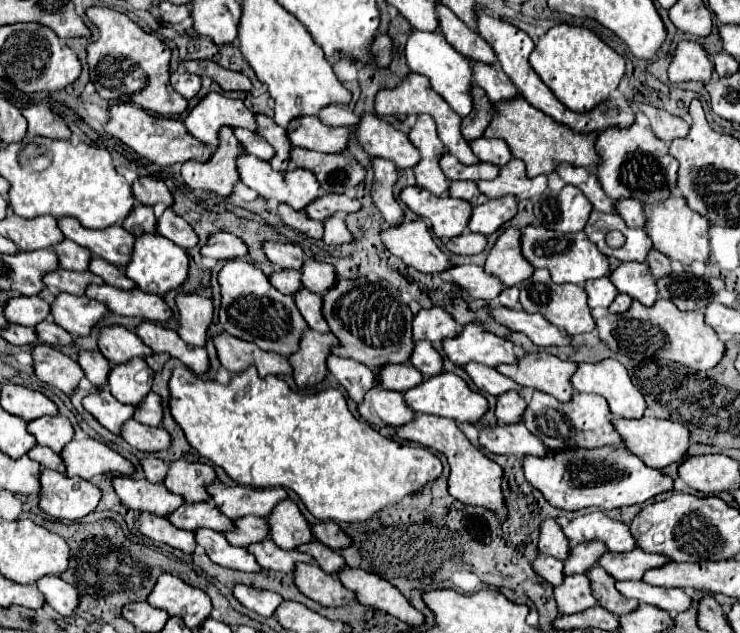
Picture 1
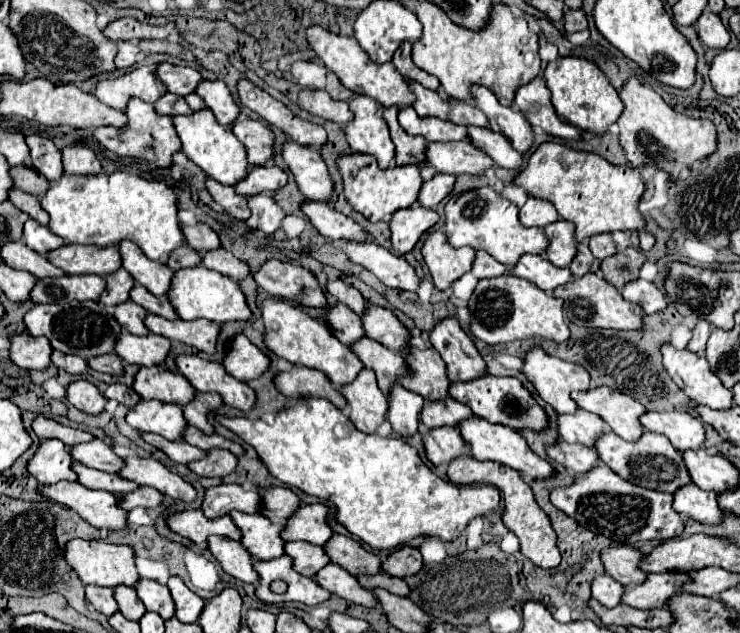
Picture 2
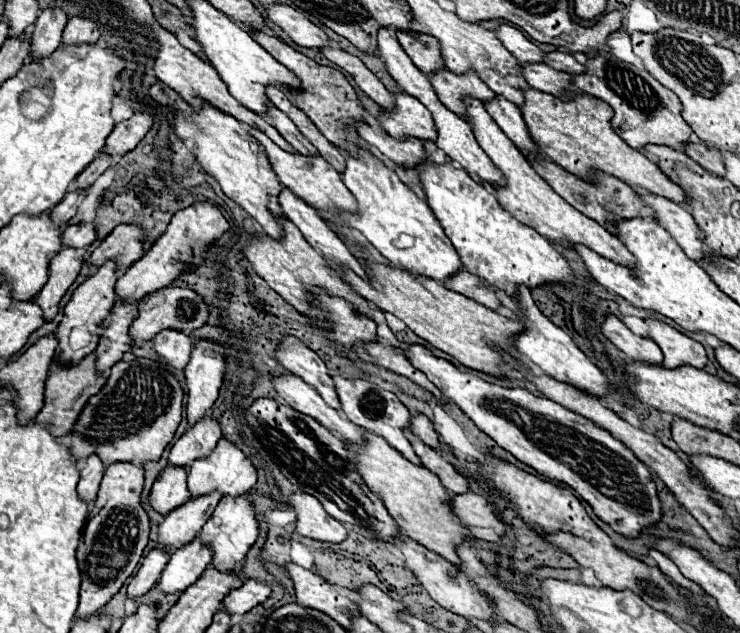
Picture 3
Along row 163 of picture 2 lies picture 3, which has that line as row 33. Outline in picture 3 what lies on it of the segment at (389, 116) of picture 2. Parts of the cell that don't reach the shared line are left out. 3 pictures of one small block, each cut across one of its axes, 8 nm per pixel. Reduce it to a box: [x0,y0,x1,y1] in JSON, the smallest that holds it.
[396,30,444,74]

